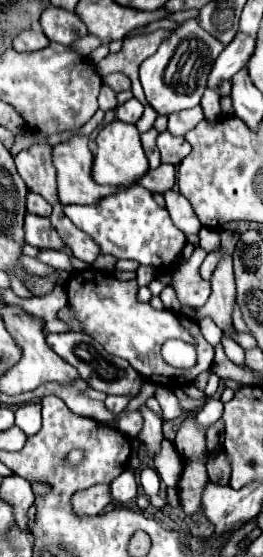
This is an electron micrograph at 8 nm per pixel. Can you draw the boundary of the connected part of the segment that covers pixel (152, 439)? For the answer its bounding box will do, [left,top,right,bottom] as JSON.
[137,404,163,454]

